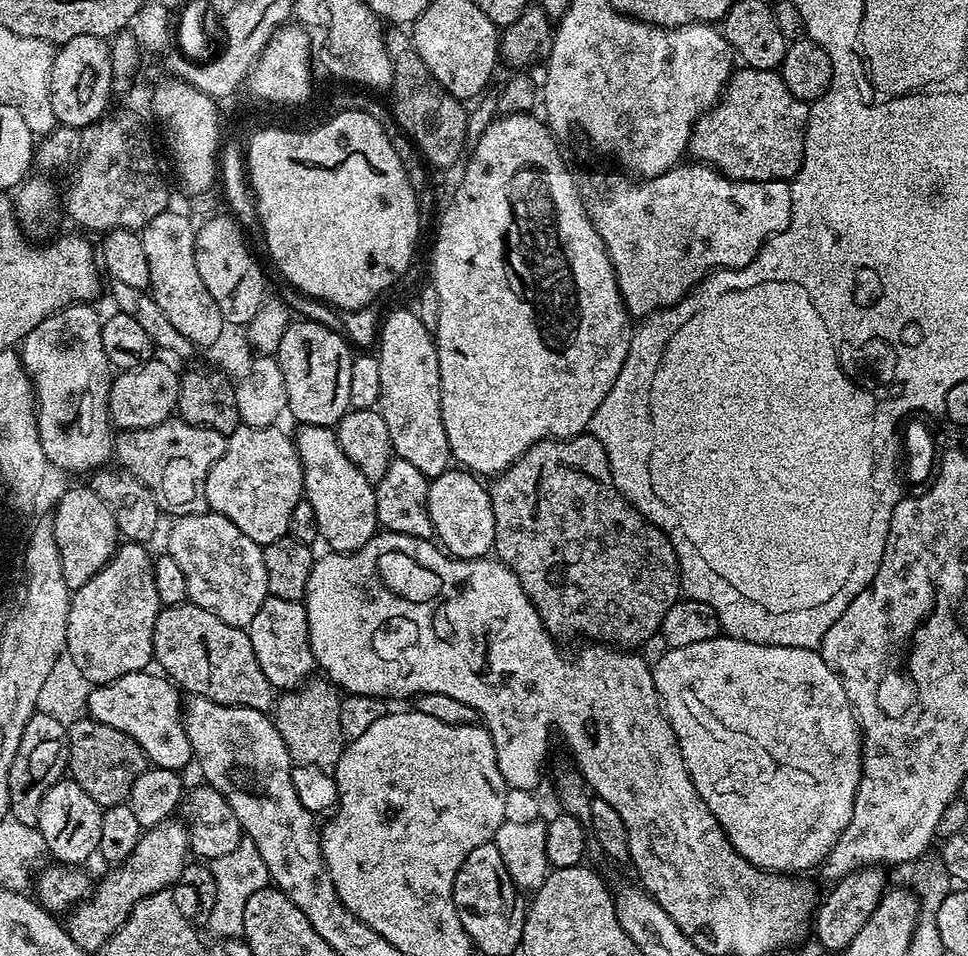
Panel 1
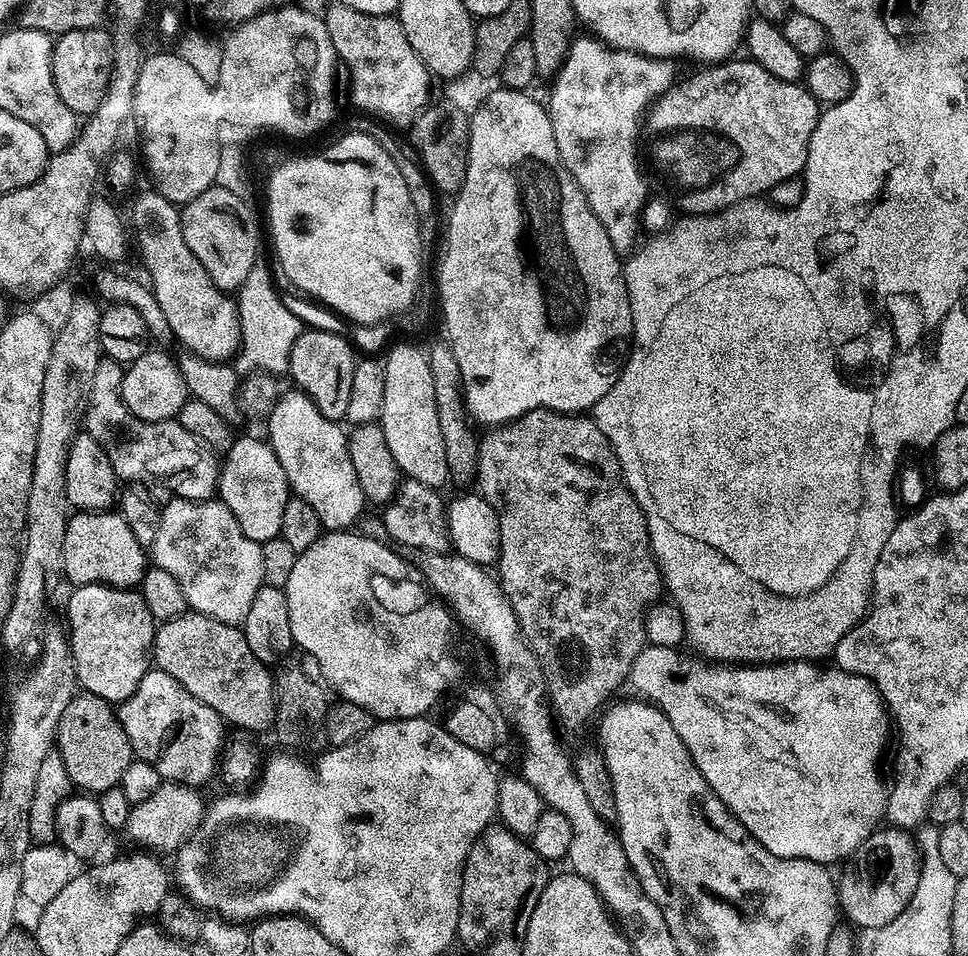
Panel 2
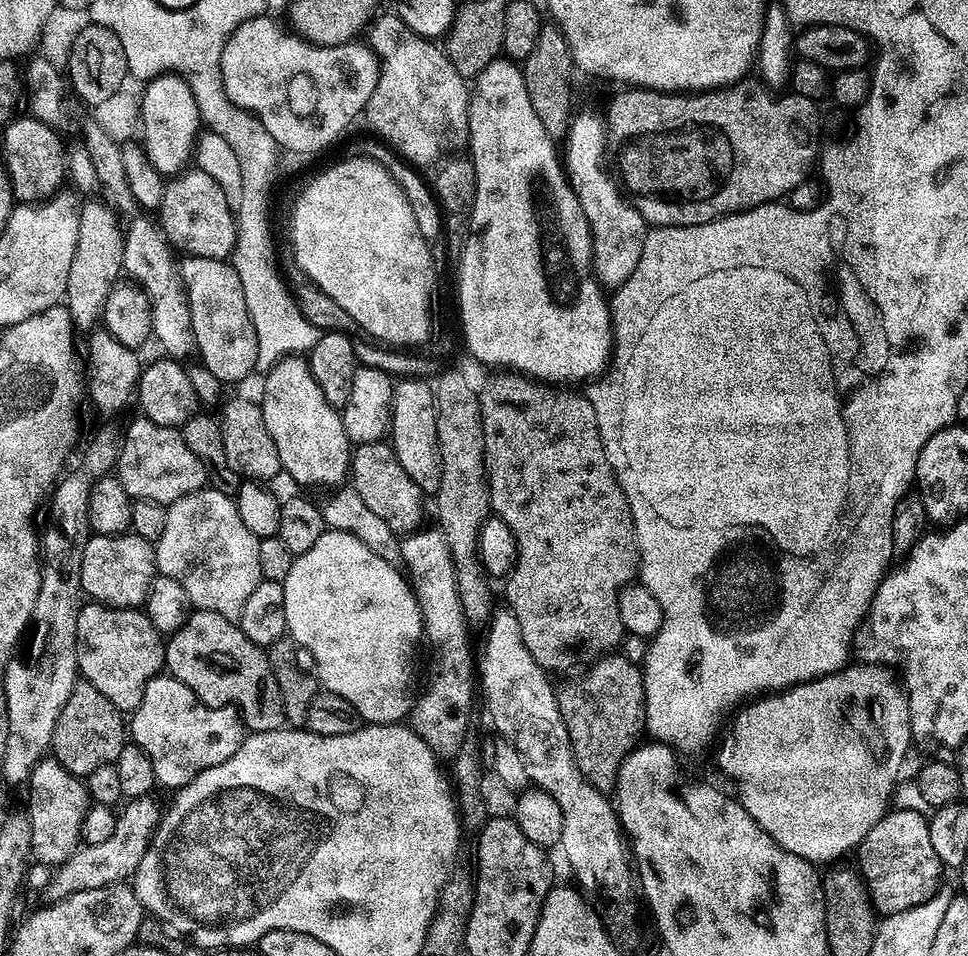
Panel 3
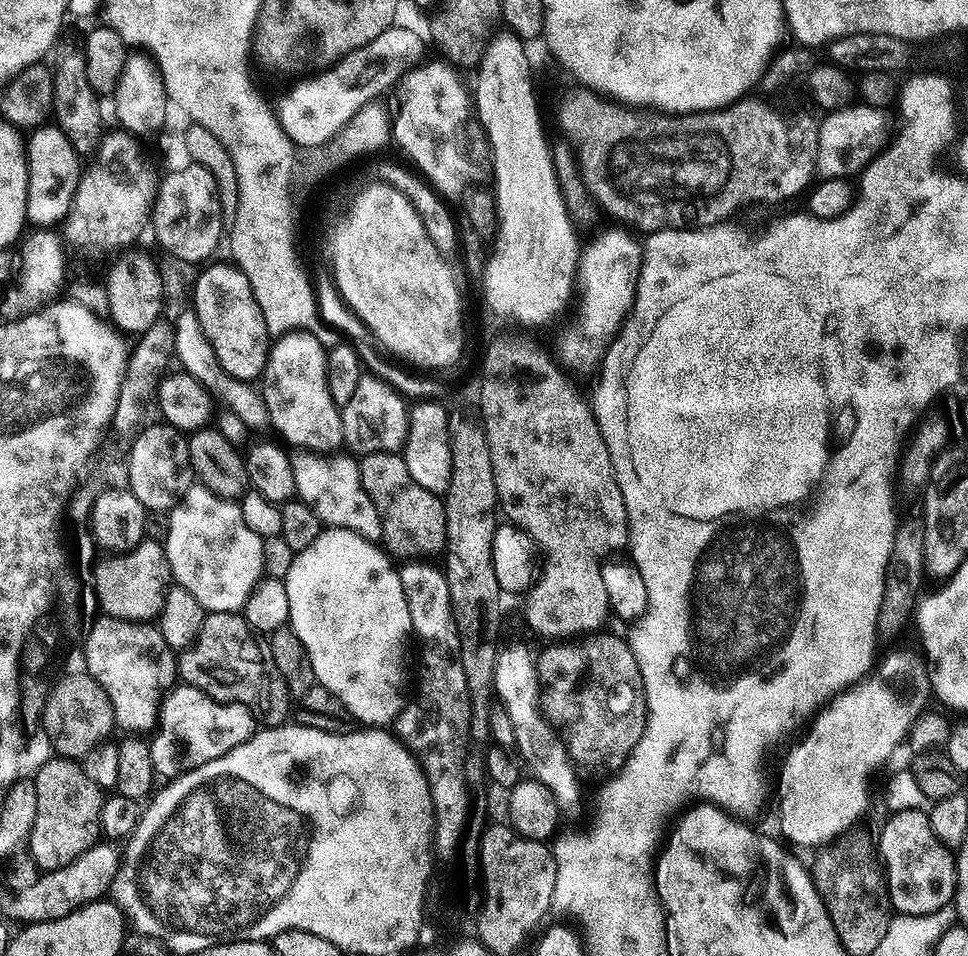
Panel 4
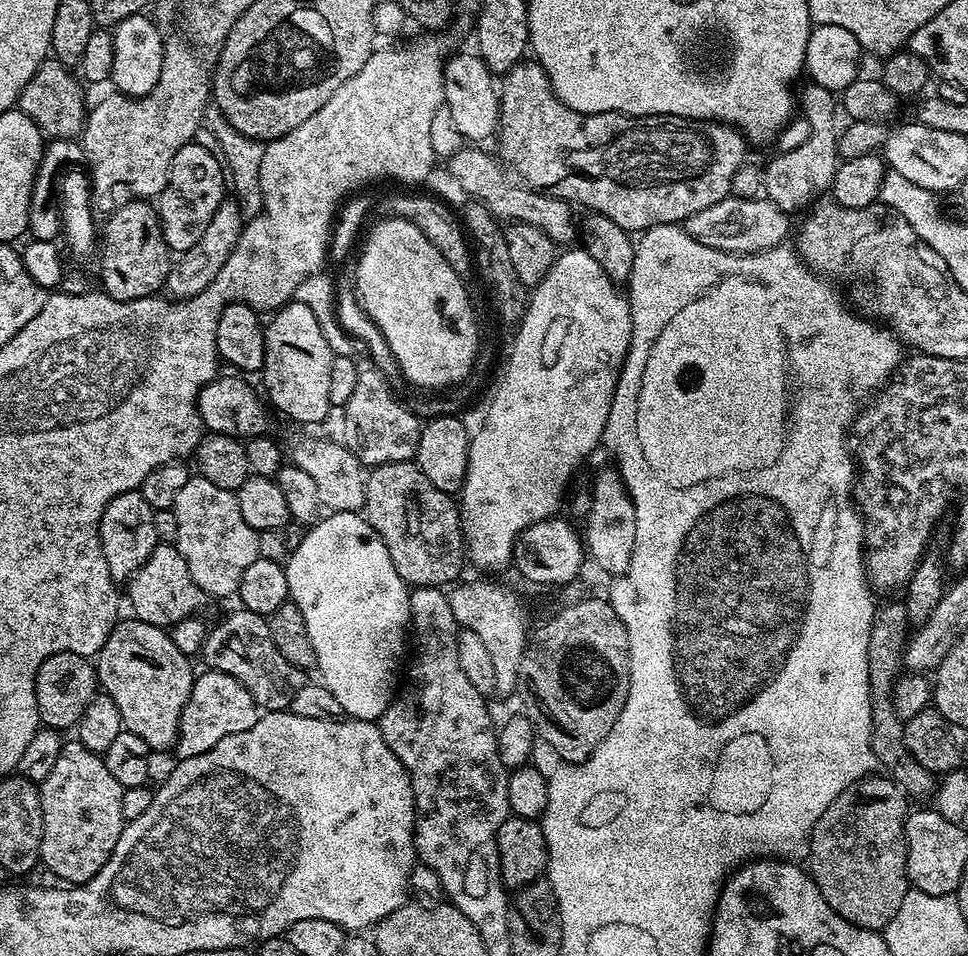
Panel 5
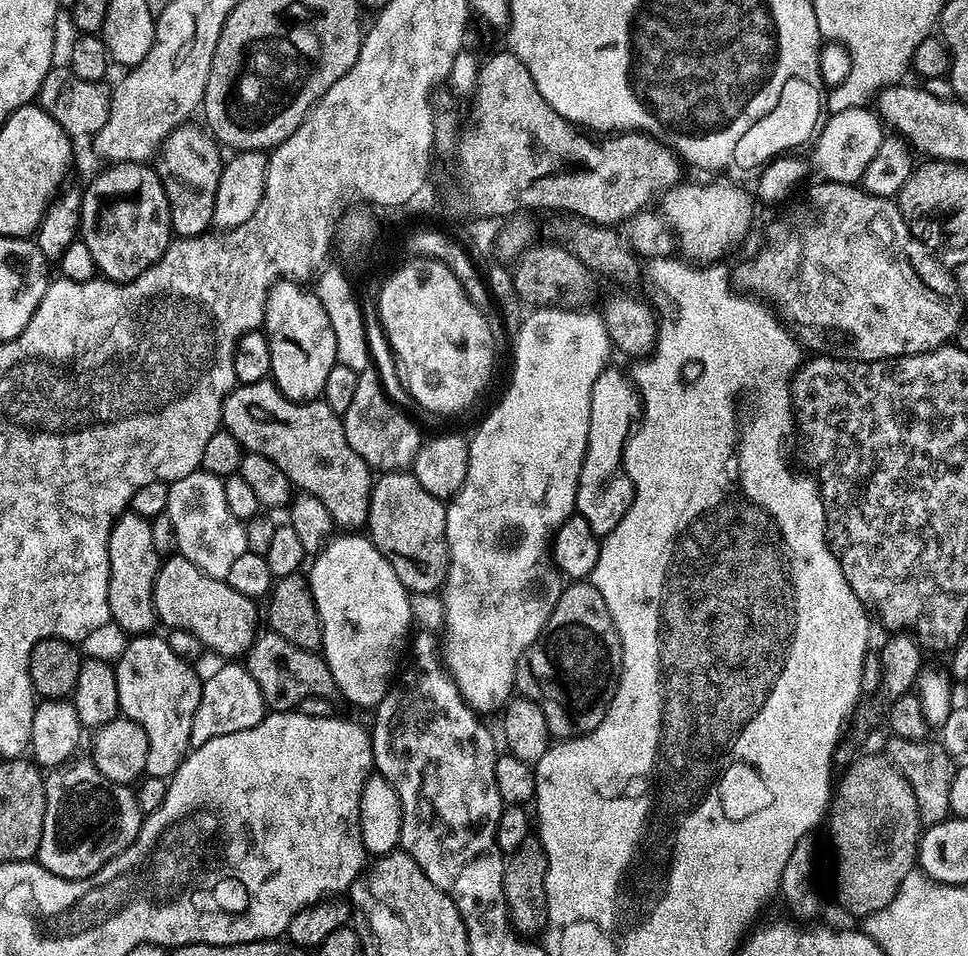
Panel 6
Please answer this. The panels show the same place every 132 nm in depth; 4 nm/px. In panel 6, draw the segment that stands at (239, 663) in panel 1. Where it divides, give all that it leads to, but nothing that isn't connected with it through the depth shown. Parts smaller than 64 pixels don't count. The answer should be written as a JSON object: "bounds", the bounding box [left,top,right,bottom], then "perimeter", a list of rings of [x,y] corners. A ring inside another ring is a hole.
{"bounds":[246,630,329,712],"perimeter":[[[264,630],[257,635],[246,653],[248,673],[258,682],[258,690],[262,690],[265,705],[273,712],[287,712],[295,709],[300,701],[308,696],[323,693],[324,680],[329,679],[328,666],[323,655],[307,648],[299,648],[277,632]]]}

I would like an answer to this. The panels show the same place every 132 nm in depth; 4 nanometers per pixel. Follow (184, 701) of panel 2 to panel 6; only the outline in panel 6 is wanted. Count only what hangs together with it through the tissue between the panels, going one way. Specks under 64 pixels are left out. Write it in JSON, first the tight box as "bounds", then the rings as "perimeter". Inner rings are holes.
{"bounds":[190,662,266,747],"perimeter":[[[224,662],[220,669],[209,680],[205,679],[200,686],[200,701],[192,719],[190,738],[191,747],[202,746],[202,742],[210,742],[210,738],[218,738],[222,734],[234,734],[238,730],[250,730],[250,726],[258,726],[266,715],[266,705],[262,698],[262,690],[258,690],[258,682],[248,673],[247,667],[240,662]]]}

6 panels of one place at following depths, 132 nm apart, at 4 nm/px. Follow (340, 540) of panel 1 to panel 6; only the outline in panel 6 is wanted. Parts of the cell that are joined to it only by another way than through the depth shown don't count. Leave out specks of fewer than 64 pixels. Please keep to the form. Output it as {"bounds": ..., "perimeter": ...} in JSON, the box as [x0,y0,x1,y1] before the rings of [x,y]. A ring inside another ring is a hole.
{"bounds":[262,278,337,400],"perimeter":[[[284,278],[272,285],[268,298],[264,303],[264,322],[262,331],[268,339],[270,352],[270,379],[281,394],[288,400],[314,400],[324,391],[326,374],[337,363],[335,356],[335,338],[331,330],[330,320],[323,310],[315,291],[304,289],[305,285]]]}

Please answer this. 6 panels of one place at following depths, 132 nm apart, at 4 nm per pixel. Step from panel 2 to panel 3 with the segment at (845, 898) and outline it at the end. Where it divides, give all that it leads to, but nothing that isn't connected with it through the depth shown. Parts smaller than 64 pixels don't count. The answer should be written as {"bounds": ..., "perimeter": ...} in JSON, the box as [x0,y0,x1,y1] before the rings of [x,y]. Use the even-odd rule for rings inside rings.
{"bounds":[854,808,942,917],"perimeter":[[[900,808],[889,811],[878,823],[872,827],[870,834],[860,847],[855,849],[854,857],[860,863],[858,875],[863,881],[868,891],[868,898],[873,908],[881,917],[890,914],[898,914],[902,910],[910,910],[910,906],[918,906],[926,902],[935,894],[937,888],[941,887],[940,872],[942,865],[938,854],[934,854],[934,845],[930,843],[930,830],[928,829],[928,820],[920,812],[915,812],[912,808]]]}

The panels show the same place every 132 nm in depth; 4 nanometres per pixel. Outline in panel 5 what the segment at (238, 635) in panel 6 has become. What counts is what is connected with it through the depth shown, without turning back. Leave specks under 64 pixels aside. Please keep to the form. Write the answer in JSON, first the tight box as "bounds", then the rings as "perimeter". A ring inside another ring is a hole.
{"bounds":[126,542,206,630],"perimeter":[[[172,542],[157,543],[150,558],[134,573],[132,579],[127,581],[126,588],[128,588],[128,600],[132,603],[131,615],[137,620],[152,624],[155,628],[165,630],[171,629],[173,624],[197,615],[201,611],[199,608],[203,606],[204,600],[206,601],[206,594],[196,585],[186,566],[186,558],[182,558],[182,554]]]}

